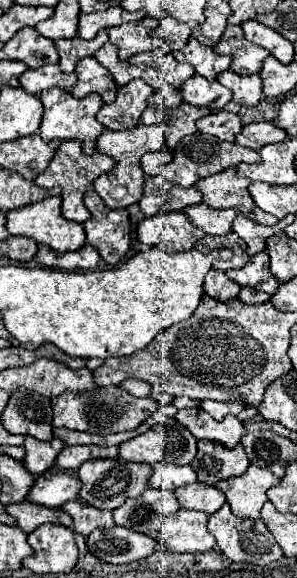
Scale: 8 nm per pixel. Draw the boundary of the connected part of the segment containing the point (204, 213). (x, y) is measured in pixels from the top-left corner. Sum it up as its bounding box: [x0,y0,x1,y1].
[183,203,237,235]

